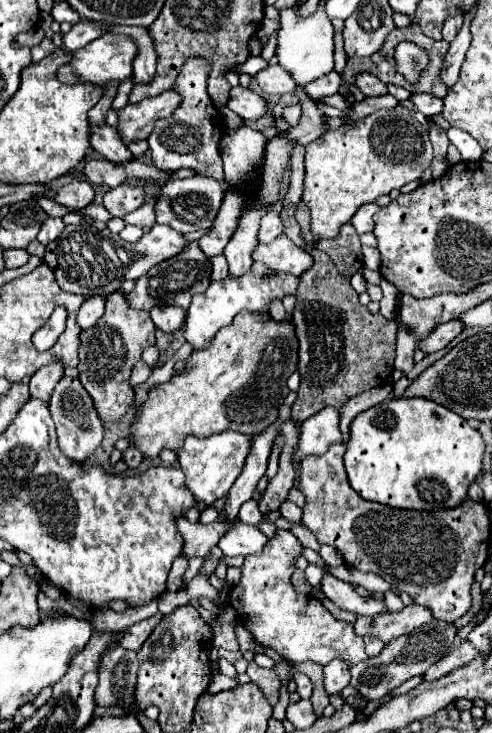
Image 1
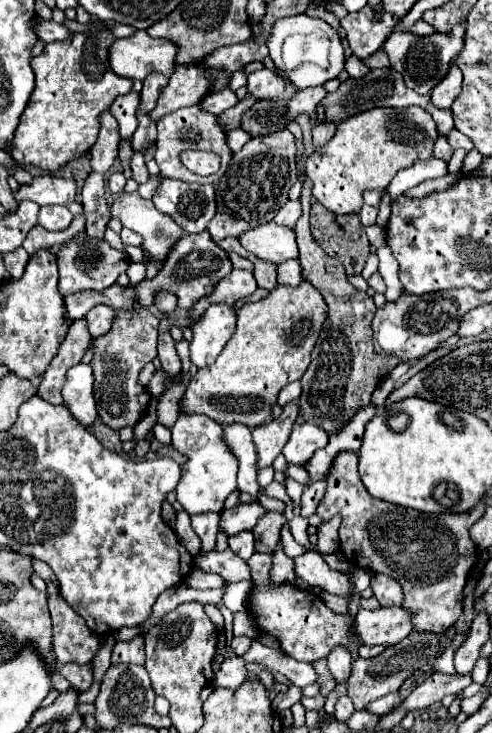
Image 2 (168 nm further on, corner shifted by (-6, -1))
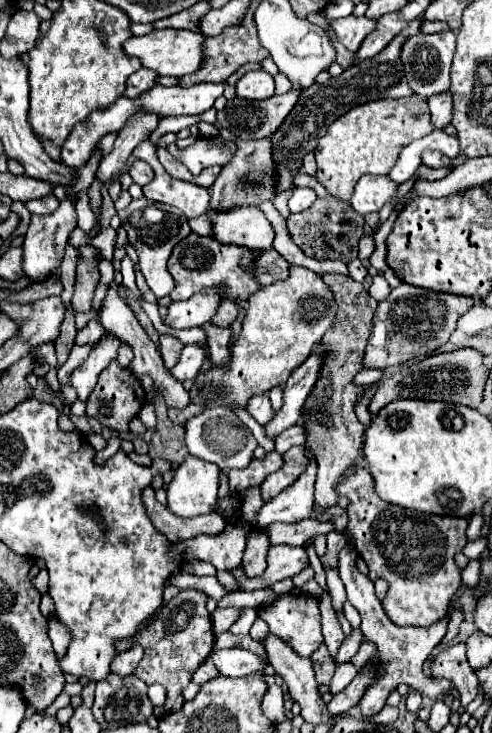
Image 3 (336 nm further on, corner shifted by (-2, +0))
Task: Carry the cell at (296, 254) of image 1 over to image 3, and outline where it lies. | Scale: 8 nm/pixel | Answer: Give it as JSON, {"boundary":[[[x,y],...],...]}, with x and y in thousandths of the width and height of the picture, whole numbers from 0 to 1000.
{"boundary":[[[528,284],[467,286],[467,292],[427,292],[435,303],[439,327],[451,333],[476,333],[512,344],[537,344],[553,338],[561,314]]]}

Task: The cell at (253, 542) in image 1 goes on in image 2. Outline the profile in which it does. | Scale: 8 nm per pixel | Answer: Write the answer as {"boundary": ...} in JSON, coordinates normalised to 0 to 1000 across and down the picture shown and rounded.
{"boundary":[[[492,724],[484,730],[467,730],[463,733],[463,746],[496,765],[508,763],[508,757],[516,754],[516,733],[512,724]]]}

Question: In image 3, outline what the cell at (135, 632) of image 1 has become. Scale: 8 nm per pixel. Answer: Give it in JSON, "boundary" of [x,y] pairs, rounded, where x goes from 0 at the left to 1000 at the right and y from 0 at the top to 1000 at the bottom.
{"boundary":[[[272,881],[272,884],[240,892],[240,895],[228,900],[228,909],[224,909],[224,911],[228,911],[232,920],[260,922],[260,920],[268,920],[268,917],[276,914],[280,903],[289,900],[289,895],[293,895],[293,887],[289,887],[285,881]]]}

